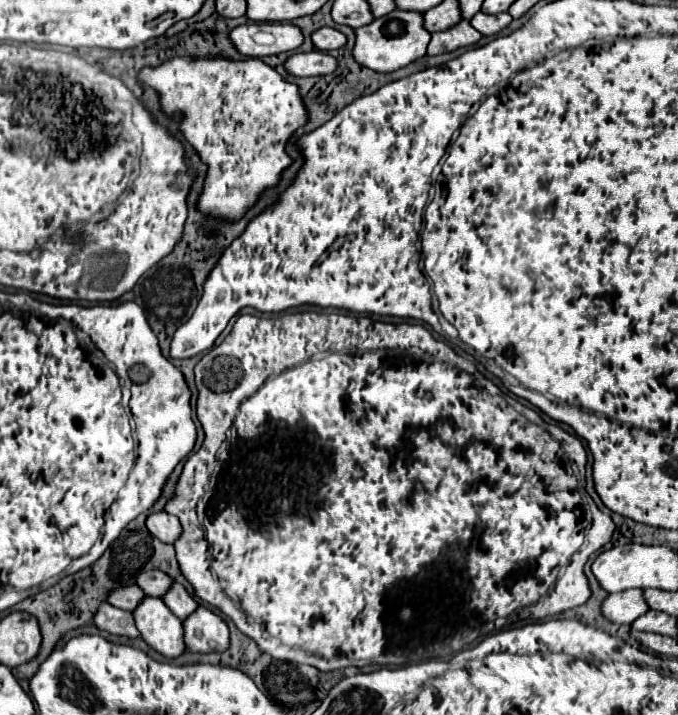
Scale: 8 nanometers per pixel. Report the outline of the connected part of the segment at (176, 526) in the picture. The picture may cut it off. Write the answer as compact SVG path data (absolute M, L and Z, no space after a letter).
M165 511L151 513L147 517L147 527L163 543L173 543L181 535L181 523L179 523L179 519L175 515L165 513Z

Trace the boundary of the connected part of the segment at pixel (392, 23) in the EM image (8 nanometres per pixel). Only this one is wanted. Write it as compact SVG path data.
M391 11L373 23L355 29L355 47L353 57L361 67L367 67L377 73L391 73L401 67L407 67L415 59L425 55L431 35L423 29L423 15L417 11Z

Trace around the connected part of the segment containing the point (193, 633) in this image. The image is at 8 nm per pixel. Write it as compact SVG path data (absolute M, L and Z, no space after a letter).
M197 607L187 619L183 619L183 639L185 649L197 653L209 653L211 643L217 645L219 651L229 647L229 629L227 623L209 611L207 607Z

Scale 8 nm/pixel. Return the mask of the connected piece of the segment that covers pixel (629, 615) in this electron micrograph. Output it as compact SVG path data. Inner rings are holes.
M619 591L619 593L609 593L605 601L601 603L601 613L607 617L611 623L617 625L631 625L637 617L647 613L649 607L645 607L645 599L641 599L643 591Z

